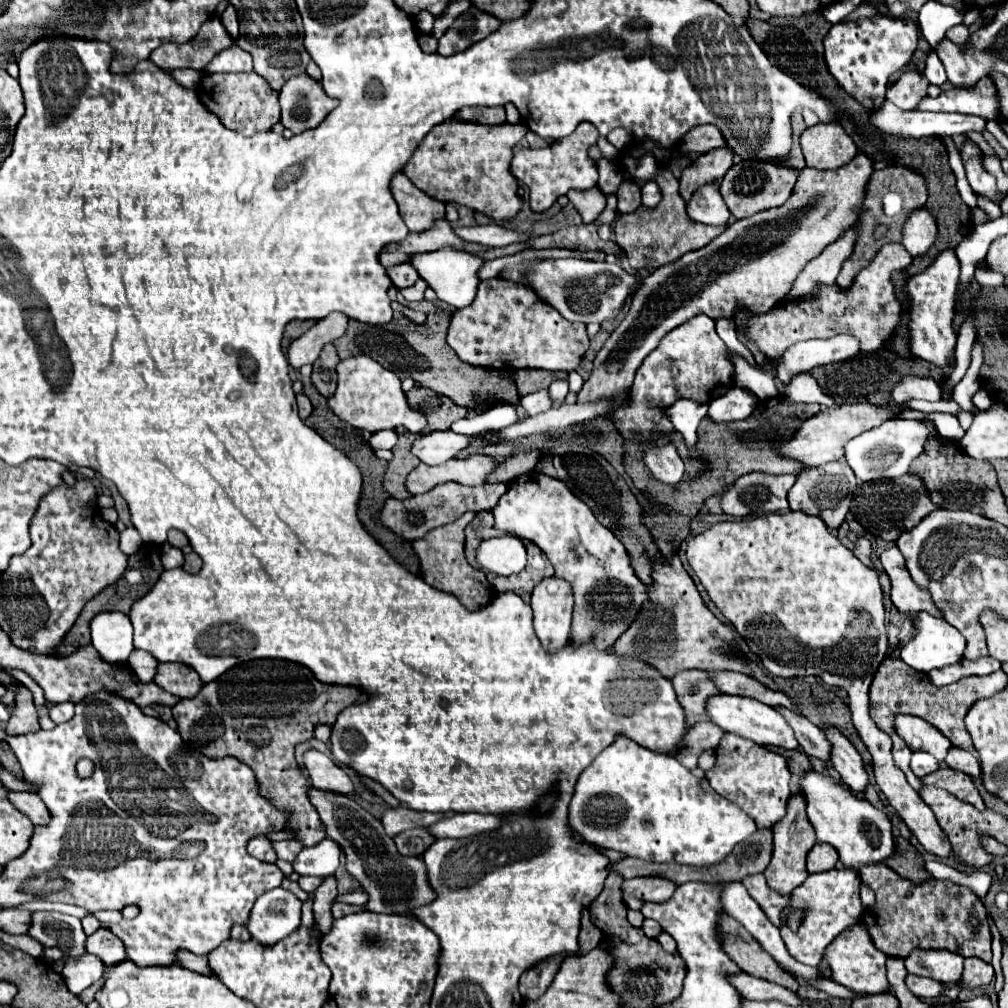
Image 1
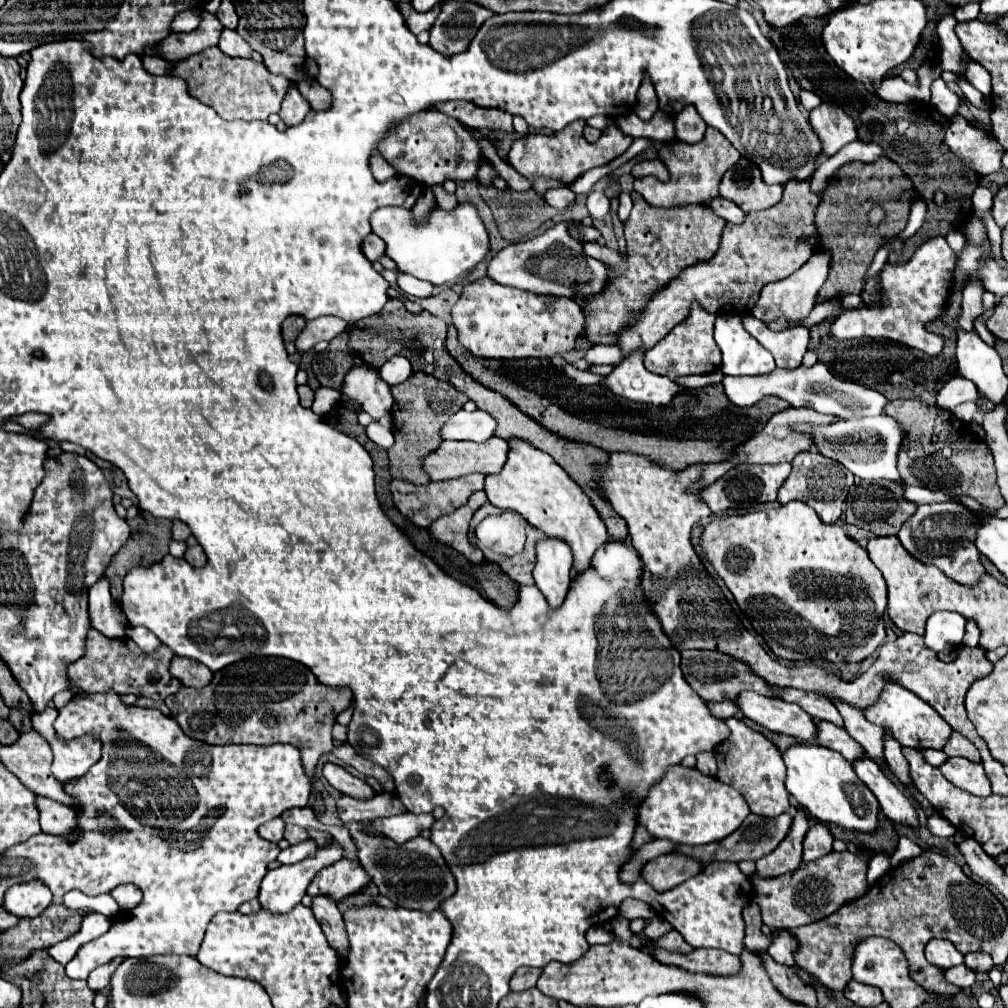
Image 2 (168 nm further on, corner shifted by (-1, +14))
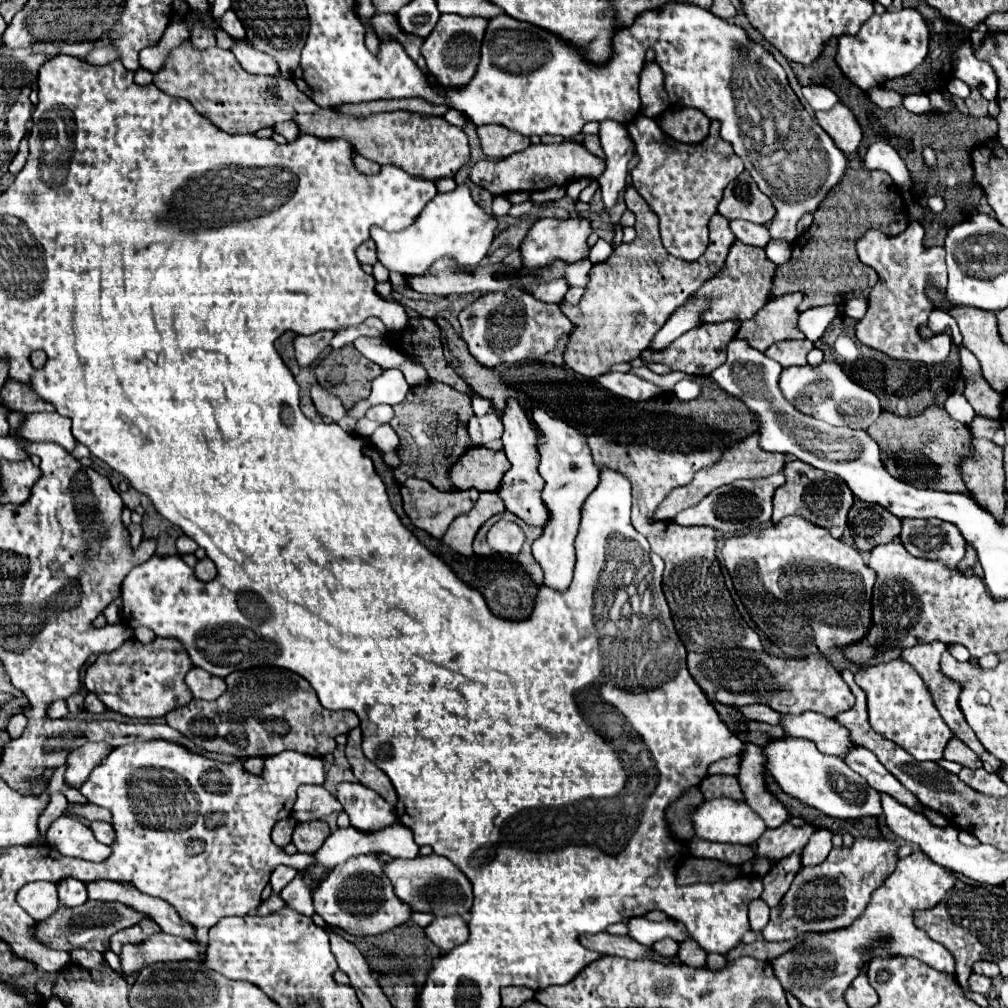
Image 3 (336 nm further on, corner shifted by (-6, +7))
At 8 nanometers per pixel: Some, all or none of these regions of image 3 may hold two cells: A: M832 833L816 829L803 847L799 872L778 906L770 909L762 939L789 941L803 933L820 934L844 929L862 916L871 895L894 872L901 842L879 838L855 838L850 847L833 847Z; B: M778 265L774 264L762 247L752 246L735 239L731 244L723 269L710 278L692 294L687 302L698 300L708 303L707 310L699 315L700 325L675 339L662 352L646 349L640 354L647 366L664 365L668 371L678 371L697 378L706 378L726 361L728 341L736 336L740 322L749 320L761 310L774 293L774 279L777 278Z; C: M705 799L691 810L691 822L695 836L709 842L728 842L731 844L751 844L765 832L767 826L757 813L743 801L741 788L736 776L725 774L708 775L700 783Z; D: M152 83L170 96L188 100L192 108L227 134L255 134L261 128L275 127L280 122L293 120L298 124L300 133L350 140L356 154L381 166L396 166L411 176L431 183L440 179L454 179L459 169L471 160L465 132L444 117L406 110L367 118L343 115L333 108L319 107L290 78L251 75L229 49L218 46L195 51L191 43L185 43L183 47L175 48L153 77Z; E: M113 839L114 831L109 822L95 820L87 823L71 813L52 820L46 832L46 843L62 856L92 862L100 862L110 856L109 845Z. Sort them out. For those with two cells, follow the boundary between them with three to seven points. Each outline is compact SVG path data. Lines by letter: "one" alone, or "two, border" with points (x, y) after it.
A: two, border (833, 847), (820, 863), (802, 866)
B: two, border (740, 321), (726, 319), (700, 325)
C: two, border (705, 799), (726, 796), (742, 801)
D: one
E: two, border (87, 823), (92, 834), (99, 841), (108, 845)

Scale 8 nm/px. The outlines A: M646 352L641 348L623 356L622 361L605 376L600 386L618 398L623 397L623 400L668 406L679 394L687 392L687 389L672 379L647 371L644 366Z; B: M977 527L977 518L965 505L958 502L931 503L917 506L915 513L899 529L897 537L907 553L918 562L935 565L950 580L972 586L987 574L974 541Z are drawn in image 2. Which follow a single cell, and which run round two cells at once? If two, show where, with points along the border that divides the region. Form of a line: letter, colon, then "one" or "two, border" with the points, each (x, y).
A: one
B: one

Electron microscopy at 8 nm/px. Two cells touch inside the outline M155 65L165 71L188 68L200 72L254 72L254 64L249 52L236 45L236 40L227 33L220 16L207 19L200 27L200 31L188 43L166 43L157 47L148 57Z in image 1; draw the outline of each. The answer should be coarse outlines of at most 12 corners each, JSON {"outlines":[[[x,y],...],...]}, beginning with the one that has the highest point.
{"outlines":[[[220,16],[188,43],[166,43],[148,59],[165,71],[204,72],[236,45]],[[235,45],[204,72],[254,72],[250,53]]]}

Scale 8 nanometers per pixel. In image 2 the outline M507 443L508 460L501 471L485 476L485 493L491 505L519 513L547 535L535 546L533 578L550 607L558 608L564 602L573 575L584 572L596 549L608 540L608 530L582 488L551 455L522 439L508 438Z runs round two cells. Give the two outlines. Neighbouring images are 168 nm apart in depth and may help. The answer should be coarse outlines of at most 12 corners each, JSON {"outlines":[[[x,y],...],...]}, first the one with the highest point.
{"outlines":[[[508,438],[488,502],[566,540],[573,572],[609,538],[590,499],[544,453]],[[566,540],[535,546],[533,578],[550,607],[568,593],[573,554]]]}

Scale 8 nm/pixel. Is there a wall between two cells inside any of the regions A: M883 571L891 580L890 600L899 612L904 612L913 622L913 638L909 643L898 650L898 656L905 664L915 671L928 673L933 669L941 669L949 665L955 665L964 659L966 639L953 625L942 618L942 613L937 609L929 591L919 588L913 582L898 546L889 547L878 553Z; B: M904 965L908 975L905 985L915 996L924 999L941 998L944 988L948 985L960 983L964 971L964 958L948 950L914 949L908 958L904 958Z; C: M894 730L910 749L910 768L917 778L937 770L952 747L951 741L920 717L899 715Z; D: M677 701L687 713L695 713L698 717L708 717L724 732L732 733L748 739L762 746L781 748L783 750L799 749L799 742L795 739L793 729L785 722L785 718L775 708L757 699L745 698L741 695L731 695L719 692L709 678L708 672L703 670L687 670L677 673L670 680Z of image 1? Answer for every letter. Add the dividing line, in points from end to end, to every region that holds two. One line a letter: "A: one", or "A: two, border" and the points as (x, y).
A: two, border (941, 617), (920, 610), (911, 618)
B: two, border (908, 974), (927, 976), (946, 985)
C: two, border (911, 753), (916, 750), (926, 751), (940, 763)
D: two, border (719, 693), (712, 694), (705, 701), (705, 715)

